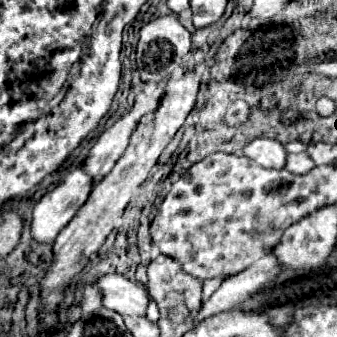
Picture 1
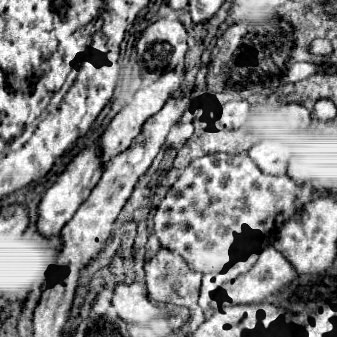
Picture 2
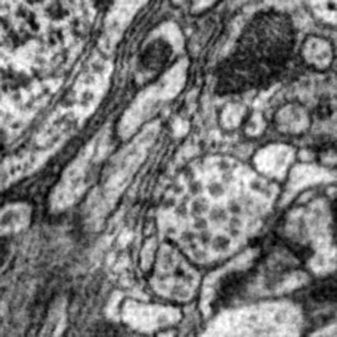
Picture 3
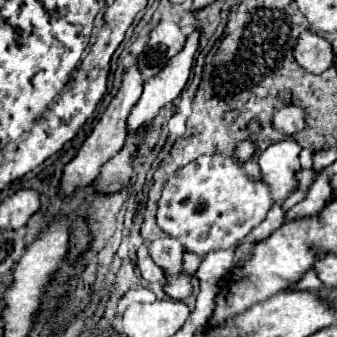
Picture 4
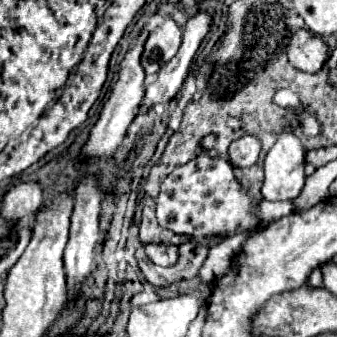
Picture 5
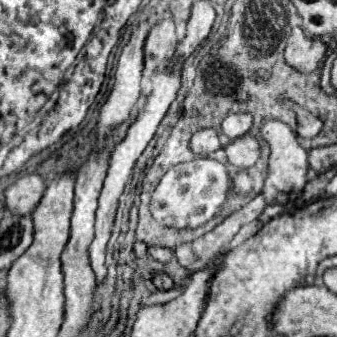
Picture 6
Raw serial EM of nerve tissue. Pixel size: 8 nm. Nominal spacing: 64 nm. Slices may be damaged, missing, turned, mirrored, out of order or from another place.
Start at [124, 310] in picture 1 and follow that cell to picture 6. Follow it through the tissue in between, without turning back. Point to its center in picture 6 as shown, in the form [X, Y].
[161, 331]

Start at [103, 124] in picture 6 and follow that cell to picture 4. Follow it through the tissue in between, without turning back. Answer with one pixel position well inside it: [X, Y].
[111, 133]

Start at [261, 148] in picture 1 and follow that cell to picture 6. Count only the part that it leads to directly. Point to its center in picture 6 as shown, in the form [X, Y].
[287, 179]

